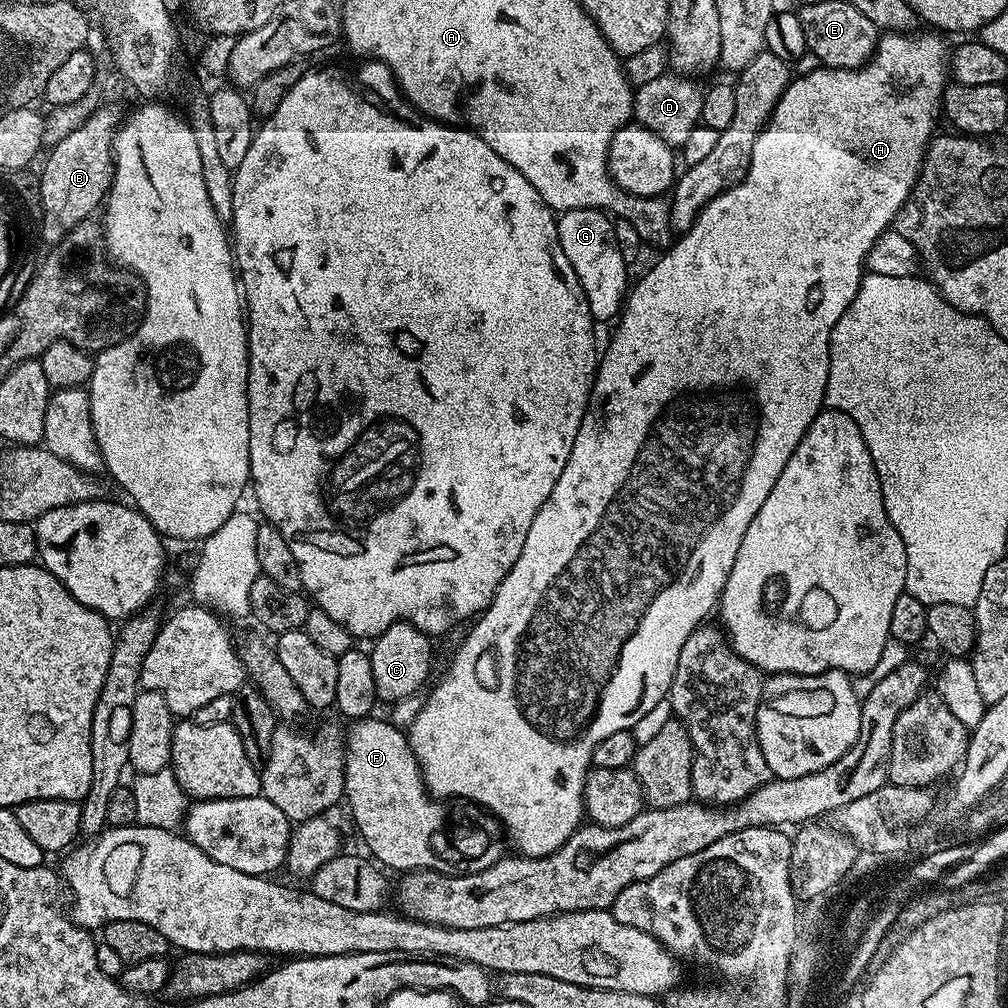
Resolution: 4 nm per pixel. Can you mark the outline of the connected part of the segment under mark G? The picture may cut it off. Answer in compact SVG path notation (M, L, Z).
M579 208L562 212L556 221L556 229L562 254L570 258L570 266L574 266L578 282L582 282L582 290L586 294L586 302L590 306L593 321L615 321L630 291L630 279L628 280L630 265L622 258L622 250L618 250L616 230L609 213L598 208Z

